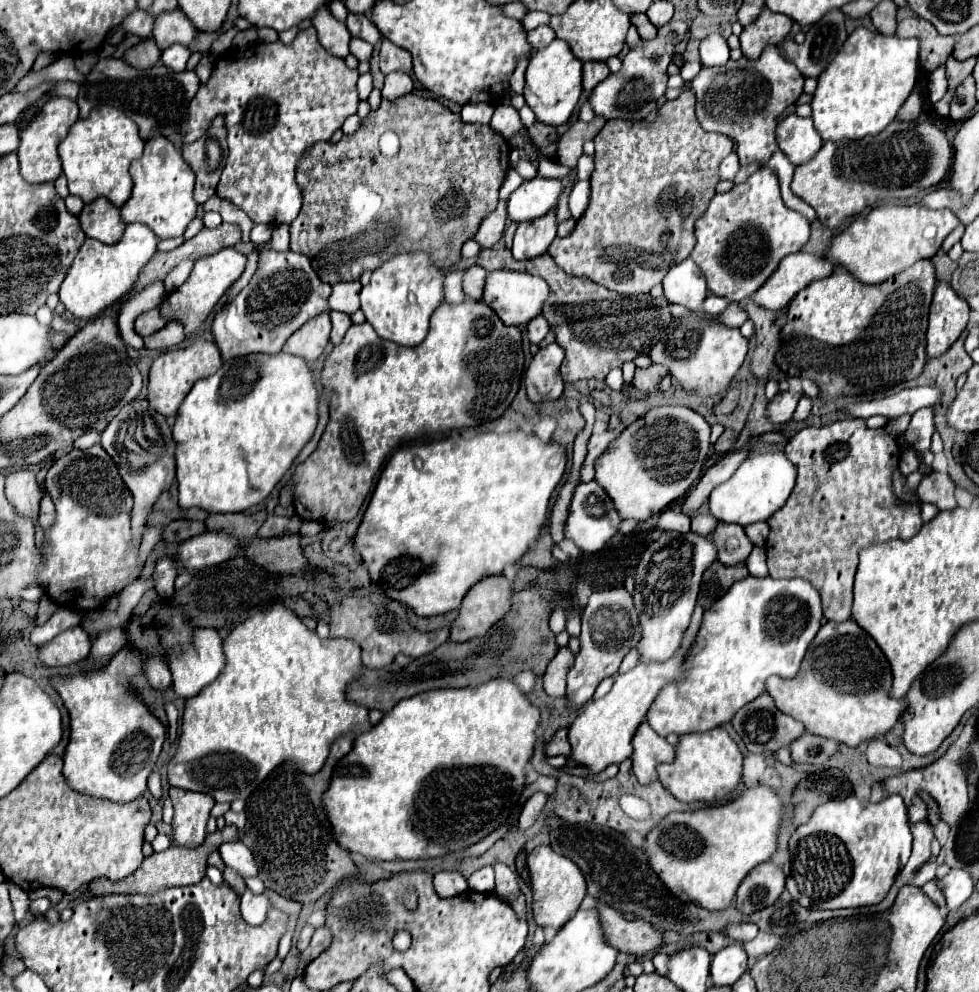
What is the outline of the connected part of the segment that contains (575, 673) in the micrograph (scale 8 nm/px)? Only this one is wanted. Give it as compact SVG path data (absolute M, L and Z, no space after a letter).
M624 587L590 595L588 605L582 611L580 653L576 655L576 661L568 671L568 681L566 681L568 711L584 707L592 699L598 683L618 671L626 653L636 645L634 641L636 623L638 623L638 611L634 609L632 595Z

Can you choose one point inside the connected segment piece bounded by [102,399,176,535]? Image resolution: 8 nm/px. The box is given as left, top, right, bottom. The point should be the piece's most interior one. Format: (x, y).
(139, 440)

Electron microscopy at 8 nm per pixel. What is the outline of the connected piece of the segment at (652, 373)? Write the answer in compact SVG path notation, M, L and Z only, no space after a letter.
M650 365L646 369L638 367L636 373L634 373L634 381L632 383L642 393L654 393L660 377L666 375L666 373L668 373L668 369L664 369L664 365Z

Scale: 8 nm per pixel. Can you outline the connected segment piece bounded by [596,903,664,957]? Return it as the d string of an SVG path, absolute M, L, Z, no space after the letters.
M596 903L596 909L604 937L608 945L612 945L614 949L644 957L646 953L658 951L664 945L662 933L656 931L648 921L644 919L628 921L622 917L620 911L600 903Z

